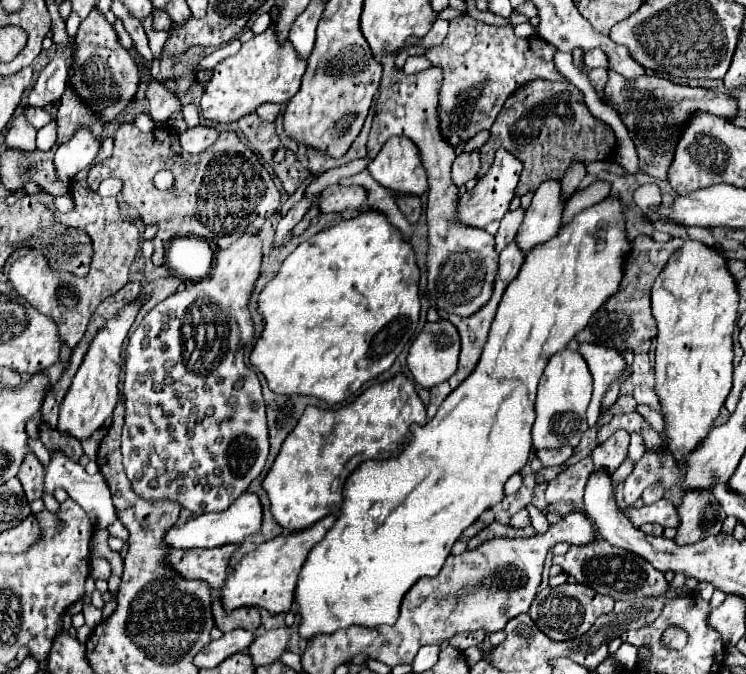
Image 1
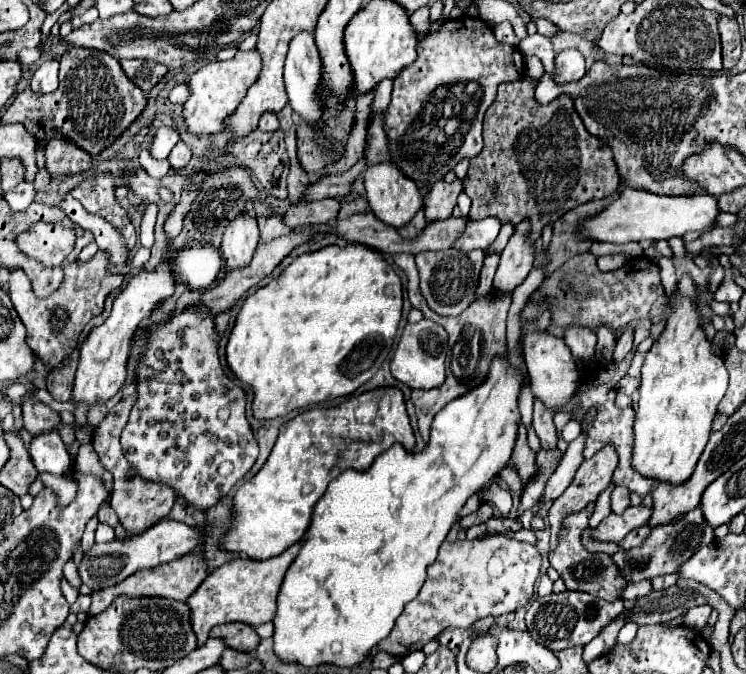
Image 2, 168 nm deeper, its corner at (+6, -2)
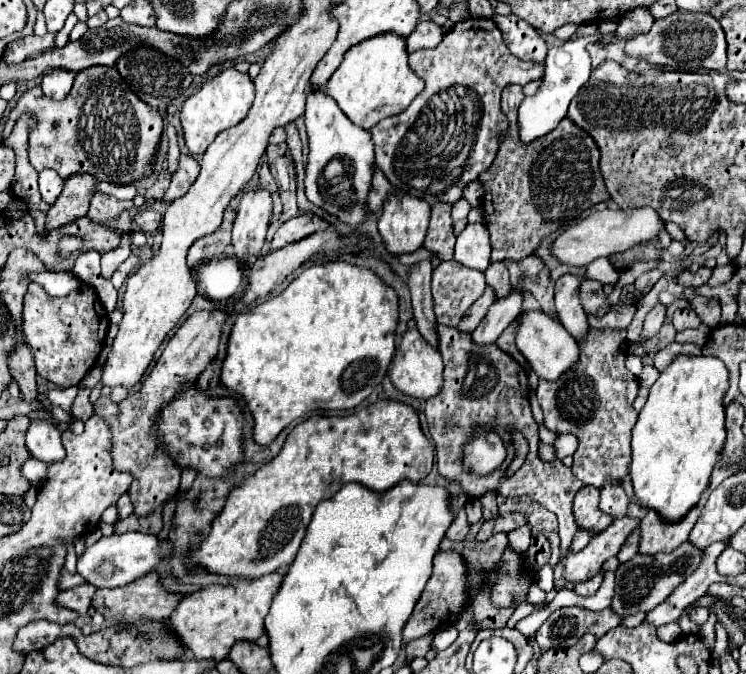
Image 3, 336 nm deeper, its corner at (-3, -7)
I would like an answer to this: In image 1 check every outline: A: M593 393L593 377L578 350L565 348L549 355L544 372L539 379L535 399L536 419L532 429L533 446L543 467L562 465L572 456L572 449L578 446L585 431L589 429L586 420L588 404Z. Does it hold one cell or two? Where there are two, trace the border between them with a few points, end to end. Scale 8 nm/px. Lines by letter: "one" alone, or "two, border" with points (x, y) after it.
A: two, border (565, 445), (545, 447), (537, 450)

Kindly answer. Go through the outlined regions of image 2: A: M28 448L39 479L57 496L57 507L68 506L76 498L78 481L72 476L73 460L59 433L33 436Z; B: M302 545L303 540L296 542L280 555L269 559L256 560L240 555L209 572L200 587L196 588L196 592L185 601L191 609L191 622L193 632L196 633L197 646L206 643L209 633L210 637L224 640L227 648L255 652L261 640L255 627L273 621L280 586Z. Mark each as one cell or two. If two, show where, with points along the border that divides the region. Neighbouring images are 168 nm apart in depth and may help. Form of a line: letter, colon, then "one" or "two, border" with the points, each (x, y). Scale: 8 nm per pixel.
A: two, border (39, 474), (55, 475), (71, 475)
B: two, border (254, 628), (247, 623), (231, 621), (217, 624), (210, 630), (210, 633)

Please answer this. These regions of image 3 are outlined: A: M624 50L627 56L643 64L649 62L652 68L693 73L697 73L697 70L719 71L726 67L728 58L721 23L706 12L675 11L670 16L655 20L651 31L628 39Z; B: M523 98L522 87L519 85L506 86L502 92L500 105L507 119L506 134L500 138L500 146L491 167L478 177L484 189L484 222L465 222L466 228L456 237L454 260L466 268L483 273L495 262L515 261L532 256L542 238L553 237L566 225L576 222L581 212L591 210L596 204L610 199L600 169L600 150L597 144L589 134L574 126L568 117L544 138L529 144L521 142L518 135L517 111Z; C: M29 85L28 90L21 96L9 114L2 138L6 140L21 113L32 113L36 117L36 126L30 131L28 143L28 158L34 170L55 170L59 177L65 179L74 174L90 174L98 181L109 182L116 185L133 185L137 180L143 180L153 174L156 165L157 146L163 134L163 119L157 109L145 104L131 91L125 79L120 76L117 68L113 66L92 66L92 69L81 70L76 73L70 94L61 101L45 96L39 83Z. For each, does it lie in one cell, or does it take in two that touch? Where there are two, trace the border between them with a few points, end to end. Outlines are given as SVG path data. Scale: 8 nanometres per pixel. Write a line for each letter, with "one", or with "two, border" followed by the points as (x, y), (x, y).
A: one
B: two, border (483, 222), (489, 233), (491, 246), (490, 263)
C: one

